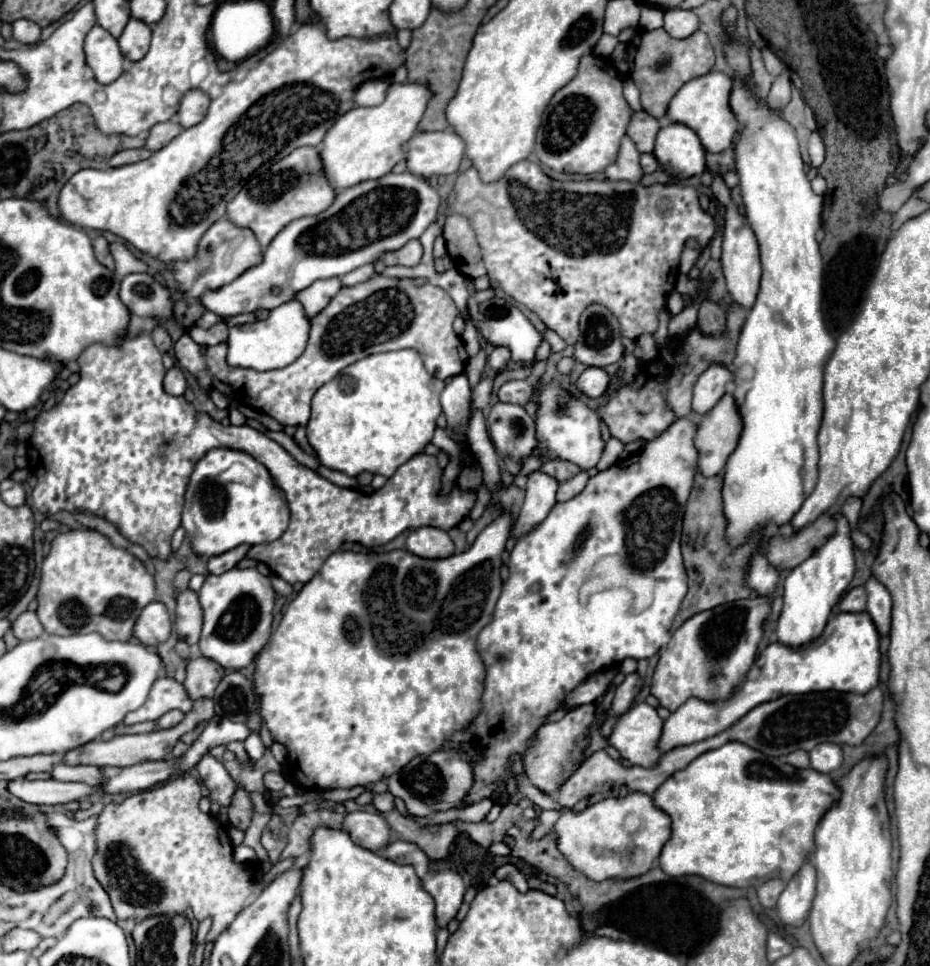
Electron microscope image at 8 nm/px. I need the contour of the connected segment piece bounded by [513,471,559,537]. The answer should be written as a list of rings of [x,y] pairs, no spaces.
[[[533,471],[527,475],[525,503],[513,527],[515,537],[521,537],[523,533],[531,531],[535,525],[539,525],[547,517],[551,507],[557,503],[555,501],[557,487],[559,487],[559,481],[543,471]]]

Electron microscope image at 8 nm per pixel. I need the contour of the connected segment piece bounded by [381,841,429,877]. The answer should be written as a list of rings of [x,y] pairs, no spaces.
[[[409,841],[389,843],[381,851],[381,855],[399,863],[399,865],[411,865],[419,877],[423,877],[427,873],[427,867],[429,867],[429,857],[425,855],[425,851],[419,845],[409,843]]]

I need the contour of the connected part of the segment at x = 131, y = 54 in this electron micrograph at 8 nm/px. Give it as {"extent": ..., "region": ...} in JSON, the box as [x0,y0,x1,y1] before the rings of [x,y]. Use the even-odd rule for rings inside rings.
{"extent":[117,19,151,61],"region":[[[129,19],[129,23],[125,25],[121,37],[117,39],[117,43],[119,43],[119,49],[121,49],[125,59],[139,61],[149,51],[151,27],[143,21],[139,21],[139,19]]]}

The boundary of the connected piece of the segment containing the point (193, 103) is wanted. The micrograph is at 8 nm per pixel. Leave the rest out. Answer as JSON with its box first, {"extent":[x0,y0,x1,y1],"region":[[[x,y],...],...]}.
{"extent":[177,89,209,129],"region":[[[191,89],[181,99],[181,105],[179,105],[179,111],[177,111],[179,125],[183,129],[187,129],[187,127],[201,123],[203,117],[207,115],[207,107],[209,107],[209,97],[199,89]]]}

